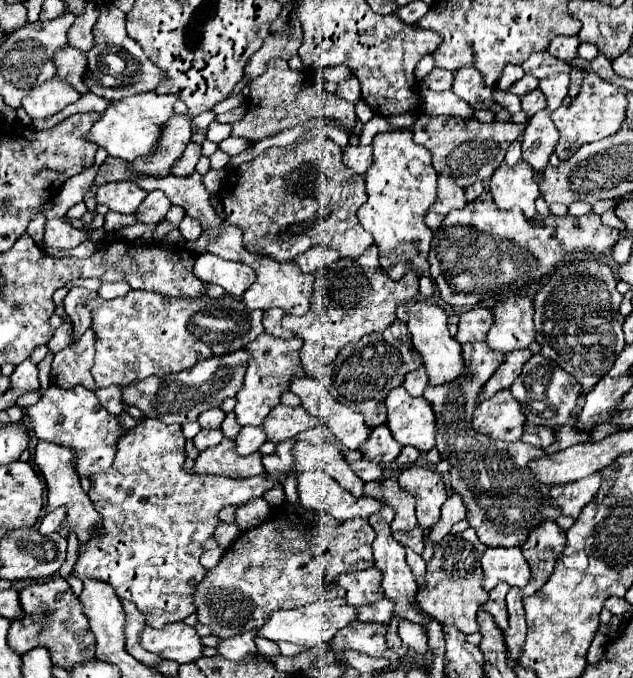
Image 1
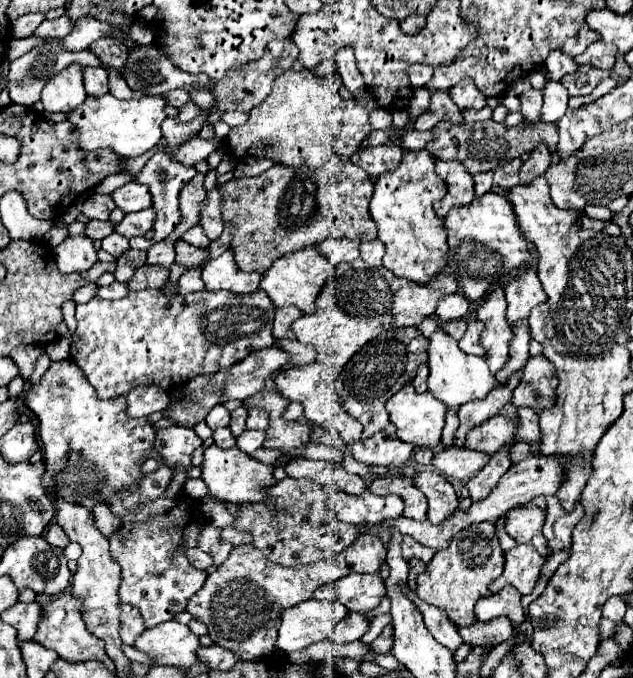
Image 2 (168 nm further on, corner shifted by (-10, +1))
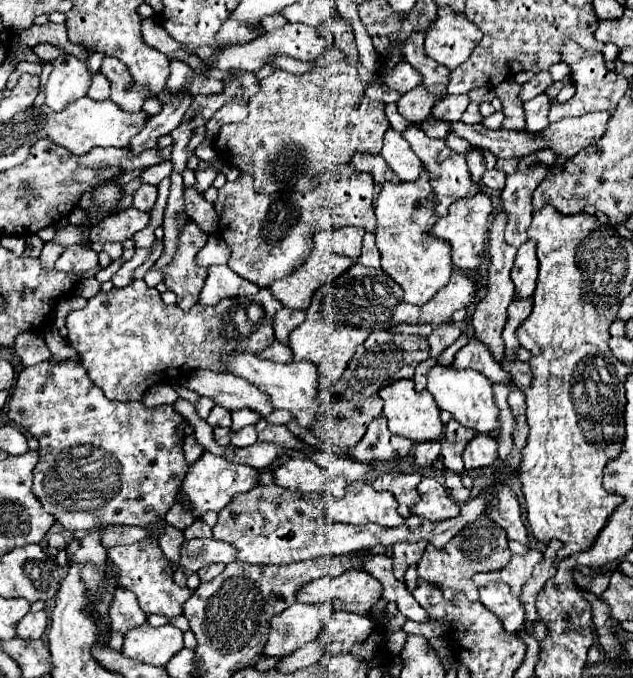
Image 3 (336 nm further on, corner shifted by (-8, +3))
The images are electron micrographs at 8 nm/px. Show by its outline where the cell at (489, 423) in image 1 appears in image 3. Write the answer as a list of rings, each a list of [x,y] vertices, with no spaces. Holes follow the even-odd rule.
[[[476,435],[472,441],[466,445],[462,457],[464,457],[464,469],[480,469],[488,467],[498,459],[498,445],[492,437],[486,435]]]

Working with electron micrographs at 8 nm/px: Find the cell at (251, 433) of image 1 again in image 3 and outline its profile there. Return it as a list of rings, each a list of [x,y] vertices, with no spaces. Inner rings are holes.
[[[254,425],[244,427],[244,429],[240,429],[240,431],[232,431],[232,433],[230,433],[230,439],[232,439],[232,445],[236,445],[236,447],[240,447],[240,449],[244,449],[244,447],[248,447],[248,445],[254,445],[254,443],[258,441]]]

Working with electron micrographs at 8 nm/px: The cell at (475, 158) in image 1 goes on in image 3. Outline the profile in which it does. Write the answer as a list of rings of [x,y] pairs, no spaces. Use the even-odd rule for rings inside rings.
[[[598,111],[582,117],[566,117],[562,121],[548,125],[542,133],[530,135],[534,139],[546,141],[548,149],[552,149],[556,155],[570,159],[580,149],[596,143],[604,135],[610,115],[612,115],[610,111]]]

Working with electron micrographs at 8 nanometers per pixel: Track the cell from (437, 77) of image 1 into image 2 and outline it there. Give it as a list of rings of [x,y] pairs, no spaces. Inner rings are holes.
[[[446,93],[430,97],[430,107],[416,119],[414,129],[416,131],[430,131],[432,127],[436,127],[442,121],[448,121],[452,125],[464,123],[462,111],[456,107],[456,103],[452,103],[452,99],[448,99]]]

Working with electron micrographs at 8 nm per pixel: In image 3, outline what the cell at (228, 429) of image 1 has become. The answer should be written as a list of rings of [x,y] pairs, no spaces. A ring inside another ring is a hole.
[[[238,409],[232,413],[232,431],[238,431],[246,425],[254,425],[260,419],[260,415],[252,409]]]

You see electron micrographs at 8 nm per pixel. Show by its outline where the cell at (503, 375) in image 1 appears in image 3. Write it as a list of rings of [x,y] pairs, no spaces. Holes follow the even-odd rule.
[[[454,419],[444,429],[444,439],[442,439],[442,451],[440,451],[440,461],[450,469],[450,471],[462,471],[464,461],[462,461],[462,451],[466,443],[474,437],[474,429],[466,429],[464,425],[458,425]]]

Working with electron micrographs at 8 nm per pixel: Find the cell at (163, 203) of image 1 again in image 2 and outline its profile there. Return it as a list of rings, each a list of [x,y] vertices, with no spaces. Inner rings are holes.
[[[152,207],[140,211],[140,213],[128,213],[128,215],[124,215],[124,219],[120,223],[114,225],[114,231],[124,235],[126,239],[146,235],[146,231],[150,231],[150,227],[154,223],[154,215],[156,213],[152,211]]]

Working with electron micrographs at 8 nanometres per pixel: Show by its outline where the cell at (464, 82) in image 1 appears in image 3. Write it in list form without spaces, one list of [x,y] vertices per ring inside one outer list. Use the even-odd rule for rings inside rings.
[[[446,95],[442,101],[438,101],[434,107],[432,107],[432,115],[436,119],[442,119],[442,121],[460,121],[466,107],[470,103],[470,97],[468,95]]]

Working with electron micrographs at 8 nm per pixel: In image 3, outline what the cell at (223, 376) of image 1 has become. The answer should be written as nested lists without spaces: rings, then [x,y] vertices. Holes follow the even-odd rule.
[[[274,341],[268,349],[258,351],[256,355],[258,357],[264,357],[264,359],[270,359],[270,361],[280,361],[280,363],[290,363],[294,359],[292,349],[288,345],[282,345],[280,341]]]

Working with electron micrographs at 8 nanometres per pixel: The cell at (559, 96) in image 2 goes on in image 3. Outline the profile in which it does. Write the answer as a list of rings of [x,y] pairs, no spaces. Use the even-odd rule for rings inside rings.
[[[546,93],[530,99],[524,103],[524,111],[526,111],[526,129],[530,133],[538,133],[544,131],[548,127],[548,111],[554,99],[550,99]]]

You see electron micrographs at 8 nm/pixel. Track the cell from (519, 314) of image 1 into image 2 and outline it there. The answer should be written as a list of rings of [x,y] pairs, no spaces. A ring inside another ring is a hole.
[[[534,267],[516,273],[516,277],[506,287],[508,323],[514,323],[516,319],[528,317],[532,307],[544,303],[544,299],[546,299],[546,295],[544,295],[542,283],[540,283]]]

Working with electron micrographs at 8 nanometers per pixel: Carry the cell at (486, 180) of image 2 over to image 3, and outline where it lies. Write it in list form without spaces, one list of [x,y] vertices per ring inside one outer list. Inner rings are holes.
[[[474,149],[474,151],[468,151],[466,157],[468,157],[468,169],[470,169],[470,173],[472,173],[472,179],[474,179],[476,187],[482,189],[482,175],[484,175],[484,171],[486,171],[486,159],[484,159],[484,155],[482,155],[480,151],[476,151],[476,149]]]

